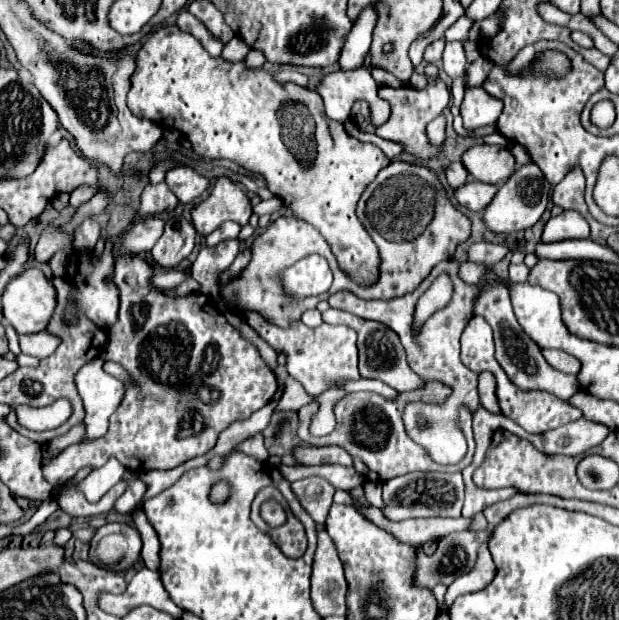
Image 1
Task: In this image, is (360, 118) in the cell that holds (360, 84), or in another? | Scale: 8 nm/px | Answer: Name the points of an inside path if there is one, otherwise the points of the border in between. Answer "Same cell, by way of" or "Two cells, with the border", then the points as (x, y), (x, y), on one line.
Two cells, with the border (349, 118), (352, 107), (357, 102), (366, 102), (369, 107), (369, 120), (371, 120), (373, 126), (382, 126), (388, 119)

